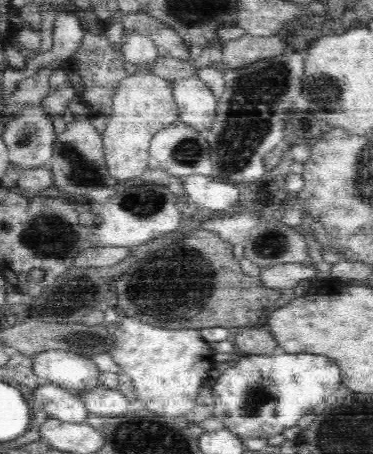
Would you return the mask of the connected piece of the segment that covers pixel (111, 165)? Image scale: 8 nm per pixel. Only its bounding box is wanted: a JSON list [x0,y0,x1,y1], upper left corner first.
[101,70,181,186]

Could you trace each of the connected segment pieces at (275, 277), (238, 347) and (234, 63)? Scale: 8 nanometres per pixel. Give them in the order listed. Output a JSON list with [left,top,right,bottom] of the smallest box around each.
[[260,263,314,289],[231,327,278,355],[223,34,287,69]]

